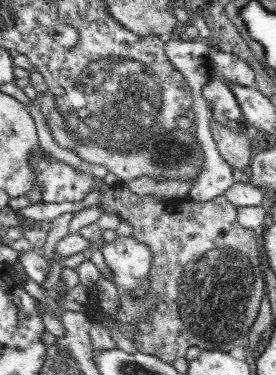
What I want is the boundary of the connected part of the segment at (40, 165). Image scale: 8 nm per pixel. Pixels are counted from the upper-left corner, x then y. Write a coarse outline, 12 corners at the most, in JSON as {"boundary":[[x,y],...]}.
{"boundary":[[40,149],[30,155],[42,202],[78,203],[94,176]]}

